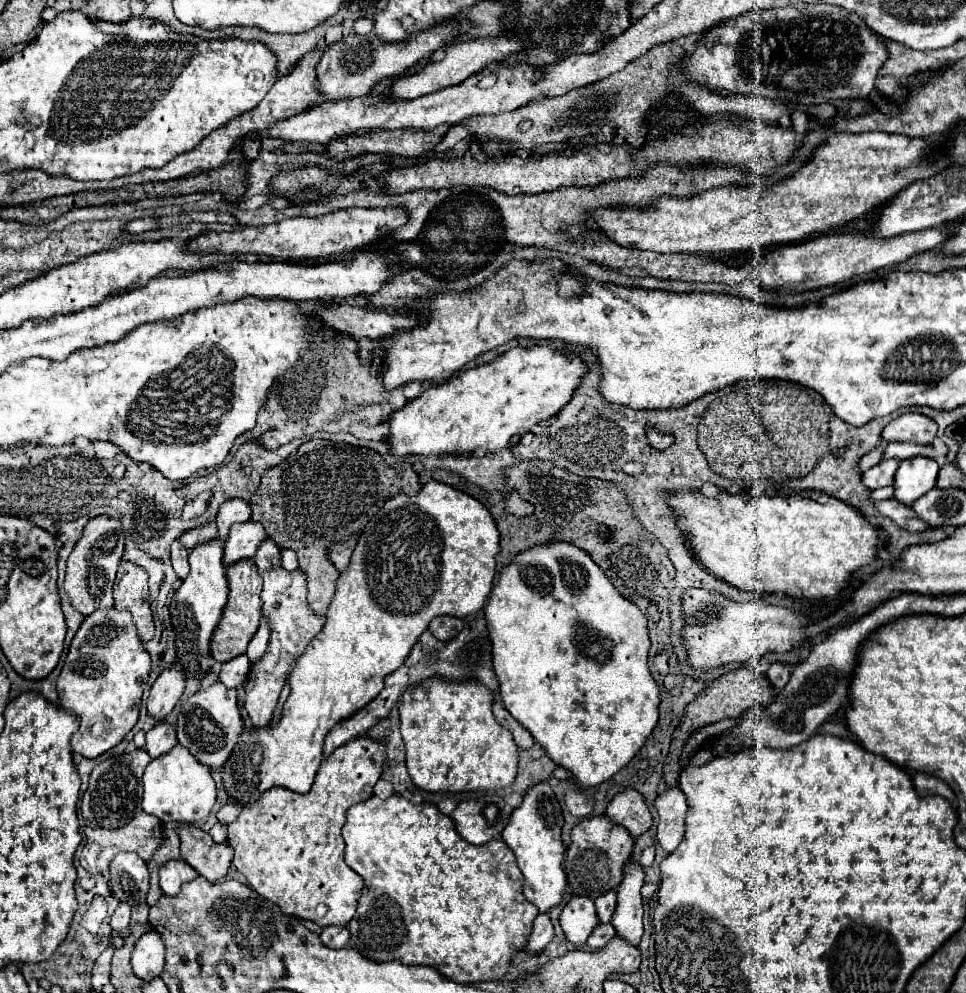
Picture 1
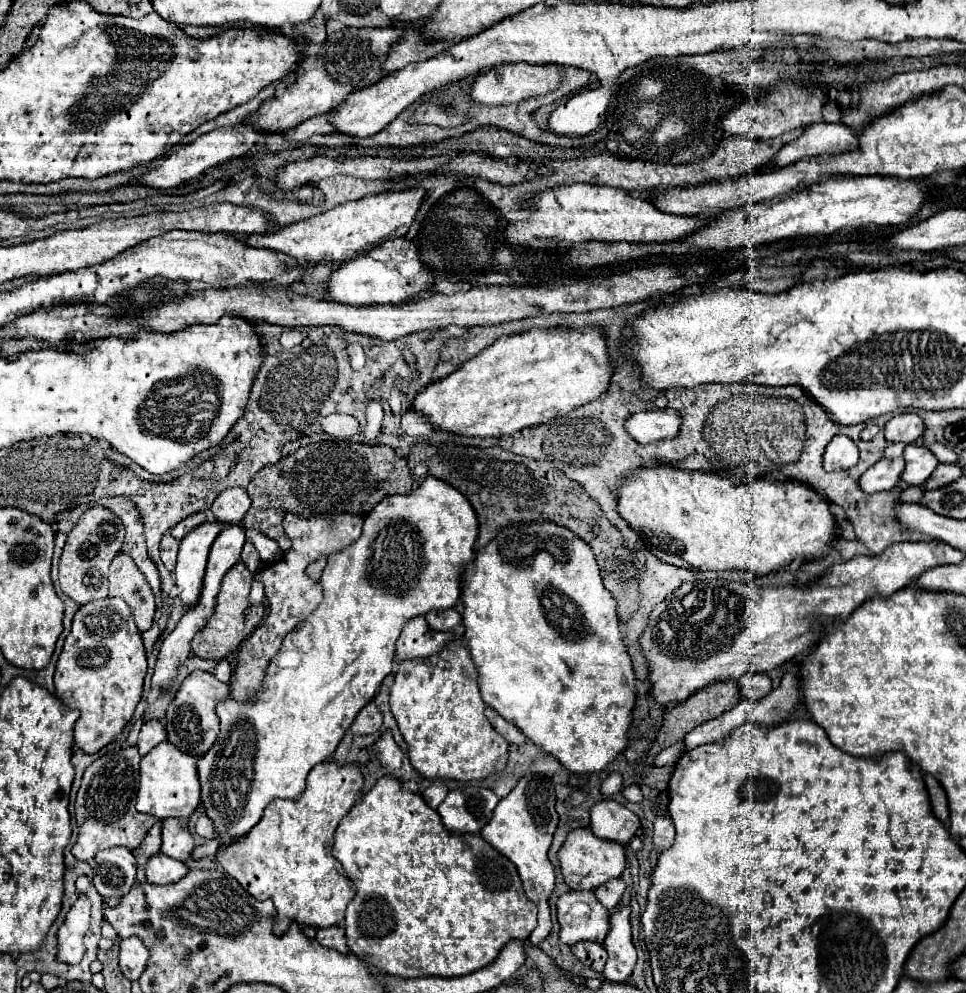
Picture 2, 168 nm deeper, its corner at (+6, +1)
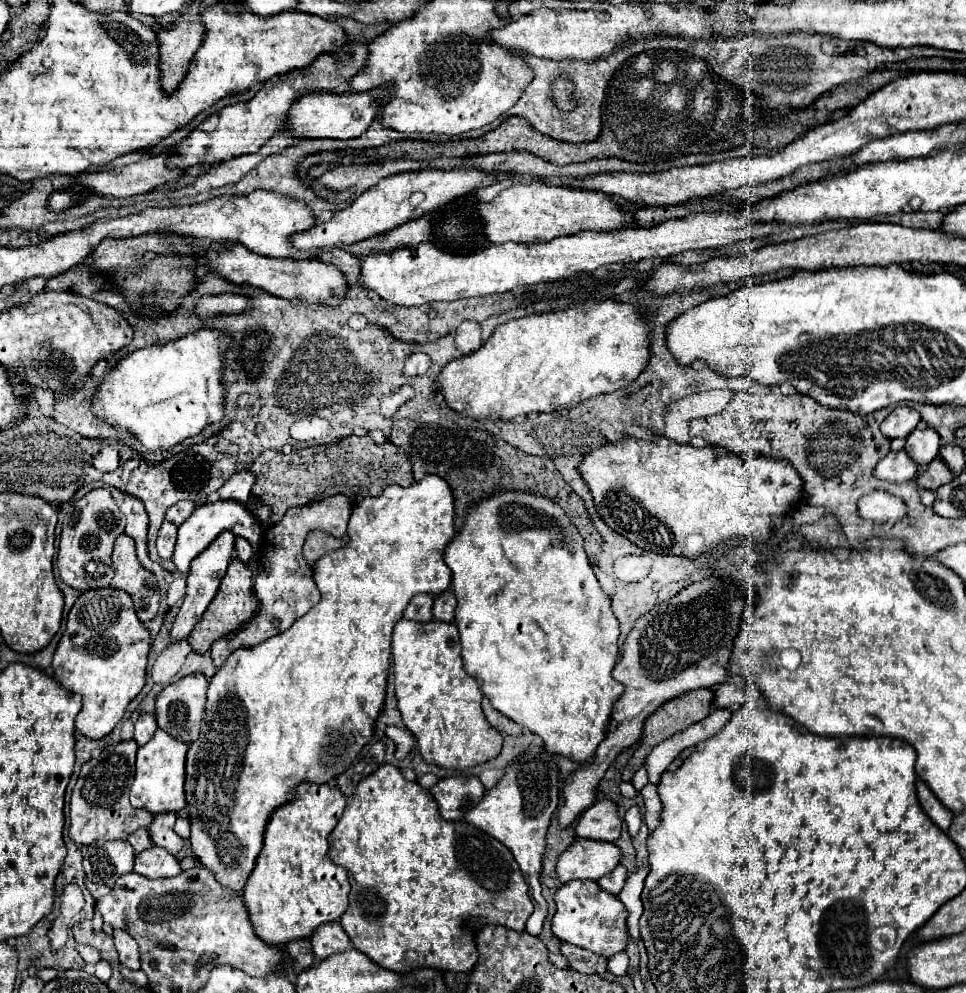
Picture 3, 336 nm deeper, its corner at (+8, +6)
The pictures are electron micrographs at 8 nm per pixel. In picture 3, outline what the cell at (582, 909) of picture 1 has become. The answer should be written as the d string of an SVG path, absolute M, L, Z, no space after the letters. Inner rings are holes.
M572 880L556 890L554 902L556 902L556 914L552 918L552 932L562 942L576 944L576 946L586 948L604 958L610 958L610 956L626 950L626 946L628 946L628 930L626 930L628 910L616 896L610 896L610 892L604 892L596 882Z

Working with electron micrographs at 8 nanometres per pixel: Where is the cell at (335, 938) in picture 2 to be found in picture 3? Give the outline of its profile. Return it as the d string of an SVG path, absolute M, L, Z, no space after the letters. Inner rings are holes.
M328 922L328 924L320 926L312 934L310 940L312 940L316 960L324 960L336 952L344 952L344 950L352 948L352 942L350 942L348 934L342 930L340 922Z

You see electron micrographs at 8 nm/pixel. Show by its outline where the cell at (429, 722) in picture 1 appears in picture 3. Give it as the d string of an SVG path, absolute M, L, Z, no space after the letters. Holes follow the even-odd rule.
M400 618L392 634L396 698L406 728L414 734L426 762L450 770L466 770L496 758L502 734L492 728L480 708L482 692L462 668L456 624L442 620L414 622Z

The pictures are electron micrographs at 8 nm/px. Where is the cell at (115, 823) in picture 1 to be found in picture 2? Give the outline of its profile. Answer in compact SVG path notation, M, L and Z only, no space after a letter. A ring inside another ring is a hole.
M136 747L120 749L112 755L96 759L82 777L82 785L76 795L76 821L78 821L78 841L72 847L72 855L78 861L92 861L96 851L108 847L128 847L130 851L144 841L148 829L158 821L152 815L136 811L136 789L138 789L140 755Z

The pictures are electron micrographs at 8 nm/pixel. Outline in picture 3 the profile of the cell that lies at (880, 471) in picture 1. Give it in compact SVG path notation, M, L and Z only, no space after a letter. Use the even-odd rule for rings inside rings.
M906 450L890 452L874 468L874 476L888 482L906 482L918 474L918 464L906 454Z

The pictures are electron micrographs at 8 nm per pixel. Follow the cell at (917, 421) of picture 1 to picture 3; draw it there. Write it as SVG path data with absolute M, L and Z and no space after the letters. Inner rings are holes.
M898 406L890 416L880 424L880 430L888 438L906 438L920 422L920 414L914 408Z

